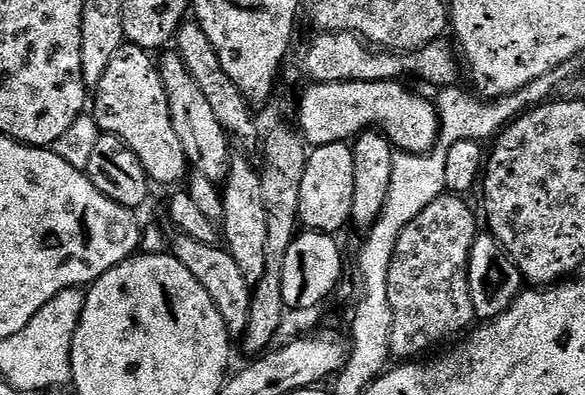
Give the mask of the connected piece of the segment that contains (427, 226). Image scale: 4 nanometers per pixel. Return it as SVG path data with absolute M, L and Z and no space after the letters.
M451 192L438 195L406 225L398 239L389 270L389 296L393 308L390 348L393 359L419 359L439 342L455 334L463 335L477 321L474 300L470 300L468 261L478 227L475 212L464 202L467 201L461 195Z

